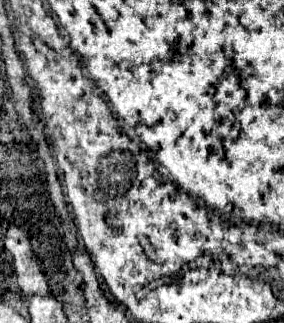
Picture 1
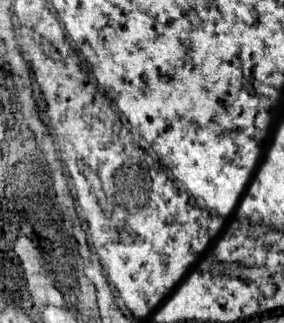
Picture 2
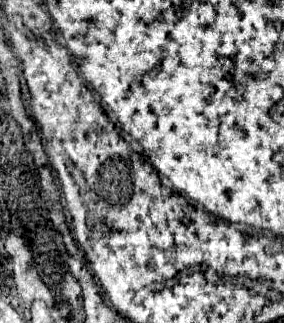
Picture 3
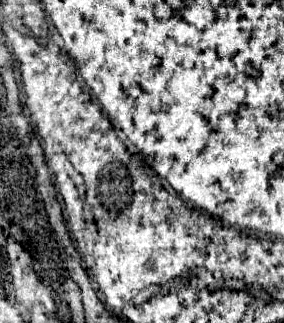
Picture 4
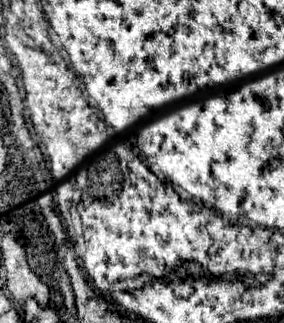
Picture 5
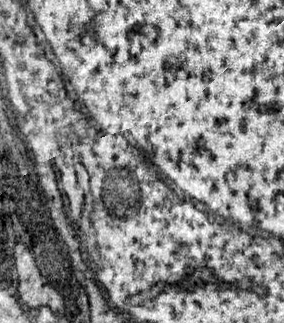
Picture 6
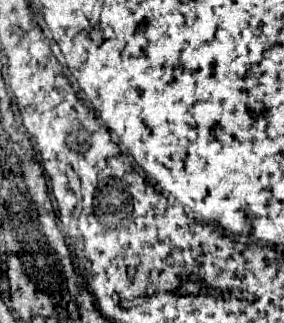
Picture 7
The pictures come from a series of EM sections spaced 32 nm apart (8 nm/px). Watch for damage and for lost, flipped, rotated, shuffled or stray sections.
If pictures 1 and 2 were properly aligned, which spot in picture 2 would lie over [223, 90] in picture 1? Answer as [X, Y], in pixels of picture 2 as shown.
[242, 101]

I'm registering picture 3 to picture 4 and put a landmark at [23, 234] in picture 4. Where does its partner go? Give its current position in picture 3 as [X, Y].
[23, 234]

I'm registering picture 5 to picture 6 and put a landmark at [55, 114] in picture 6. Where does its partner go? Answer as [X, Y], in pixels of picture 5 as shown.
[71, 122]

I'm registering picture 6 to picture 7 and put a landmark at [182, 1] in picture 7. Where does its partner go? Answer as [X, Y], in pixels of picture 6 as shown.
[174, 7]

